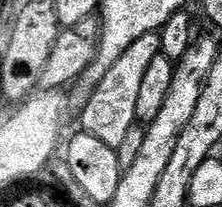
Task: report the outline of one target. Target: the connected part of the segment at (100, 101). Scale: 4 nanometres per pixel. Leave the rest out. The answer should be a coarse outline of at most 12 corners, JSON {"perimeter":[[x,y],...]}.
{"perimeter":[[142,35],[87,94],[79,128],[122,147],[138,124],[139,89],[161,56]]}

